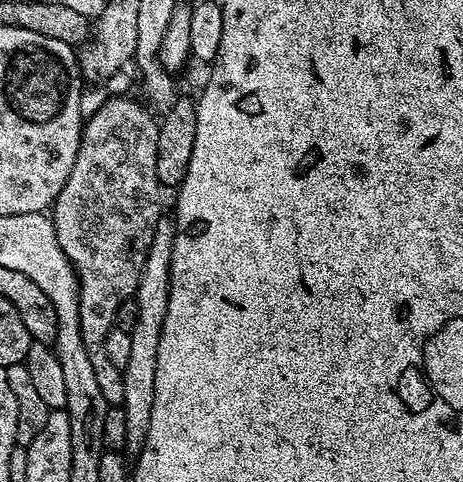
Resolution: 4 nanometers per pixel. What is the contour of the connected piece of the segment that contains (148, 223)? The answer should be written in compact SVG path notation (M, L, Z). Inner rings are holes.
M115 96L112 100L107 100L95 113L86 117L83 126L83 137L79 140L79 149L77 150L77 158L73 162L73 170L69 174L69 178L65 182L65 186L61 190L61 194L55 199L53 205L53 221L56 230L57 242L60 243L61 250L67 255L68 262L73 264L75 271L78 273L79 282L79 314L80 314L80 332L81 338L84 340L85 350L89 354L89 360L92 362L92 368L97 374L97 382L101 386L101 395L105 398L105 402L109 406L122 405L125 398L125 382L120 368L113 366L113 362L109 362L109 358L103 349L103 343L108 333L113 330L113 325L117 320L119 306L123 300L131 300L138 293L139 279L141 278L139 264L142 264L143 252L150 240L151 227L161 219L159 213L159 192L161 193L161 185L157 178L157 138L159 137L159 120L151 117L141 105L130 100L127 96Z

